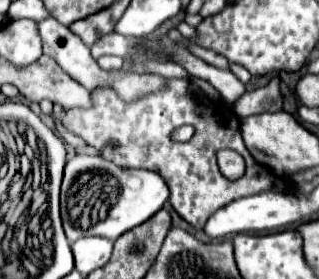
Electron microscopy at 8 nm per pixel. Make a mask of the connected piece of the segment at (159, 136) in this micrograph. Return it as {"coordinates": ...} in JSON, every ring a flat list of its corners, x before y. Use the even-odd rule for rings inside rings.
{"coordinates":[[167,79,163,89,147,93,135,101,123,101,115,89,99,87,91,93,91,107,69,109,63,117,63,125,85,139,87,145,101,151,101,155,115,165,129,169,151,169,169,181,171,205,173,209,195,229,203,229,207,219,227,203,241,199,245,195,261,193,263,189,293,189,285,185,283,179,275,177,263,165,259,165,247,147,243,145,239,119,229,113,225,103,217,105,213,101,199,101,189,91,187,79],[181,125,193,125,195,135,189,143,171,141,171,131],[233,149,245,163,247,171,241,179,229,181,221,175,217,167,217,151]]}

